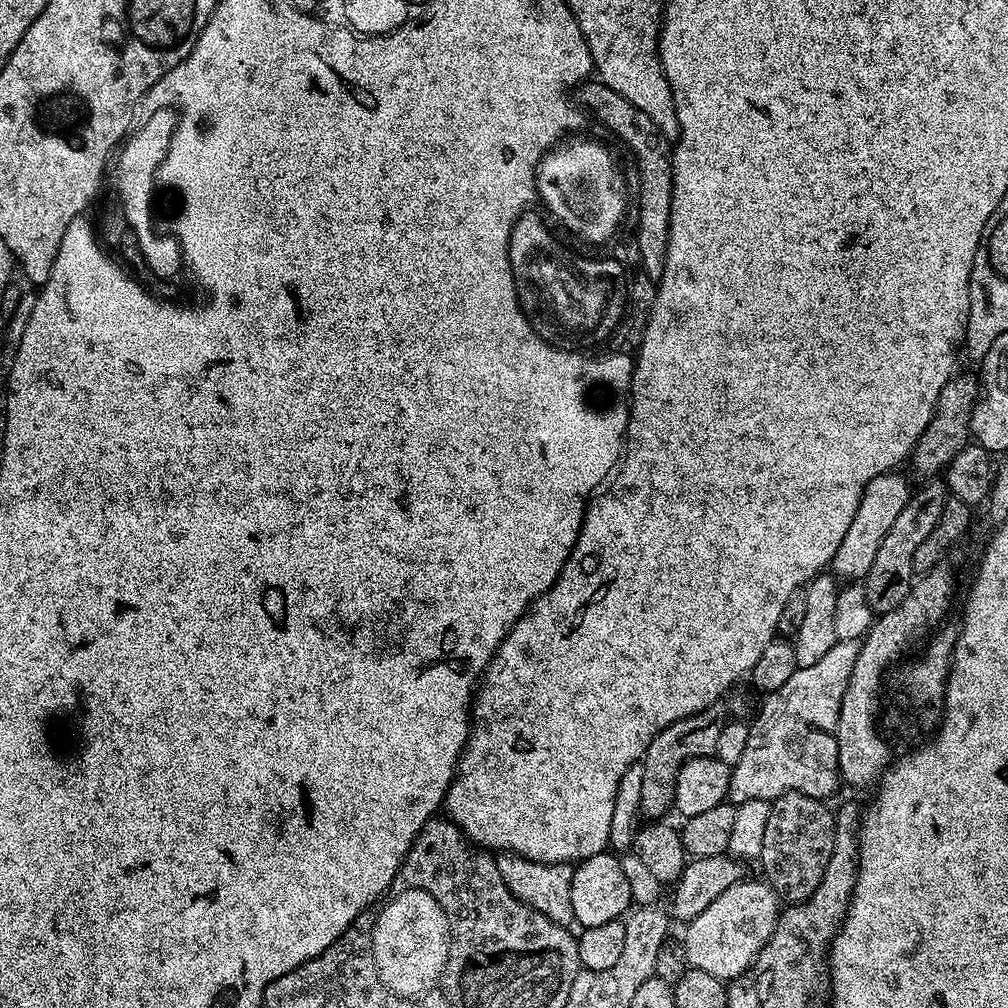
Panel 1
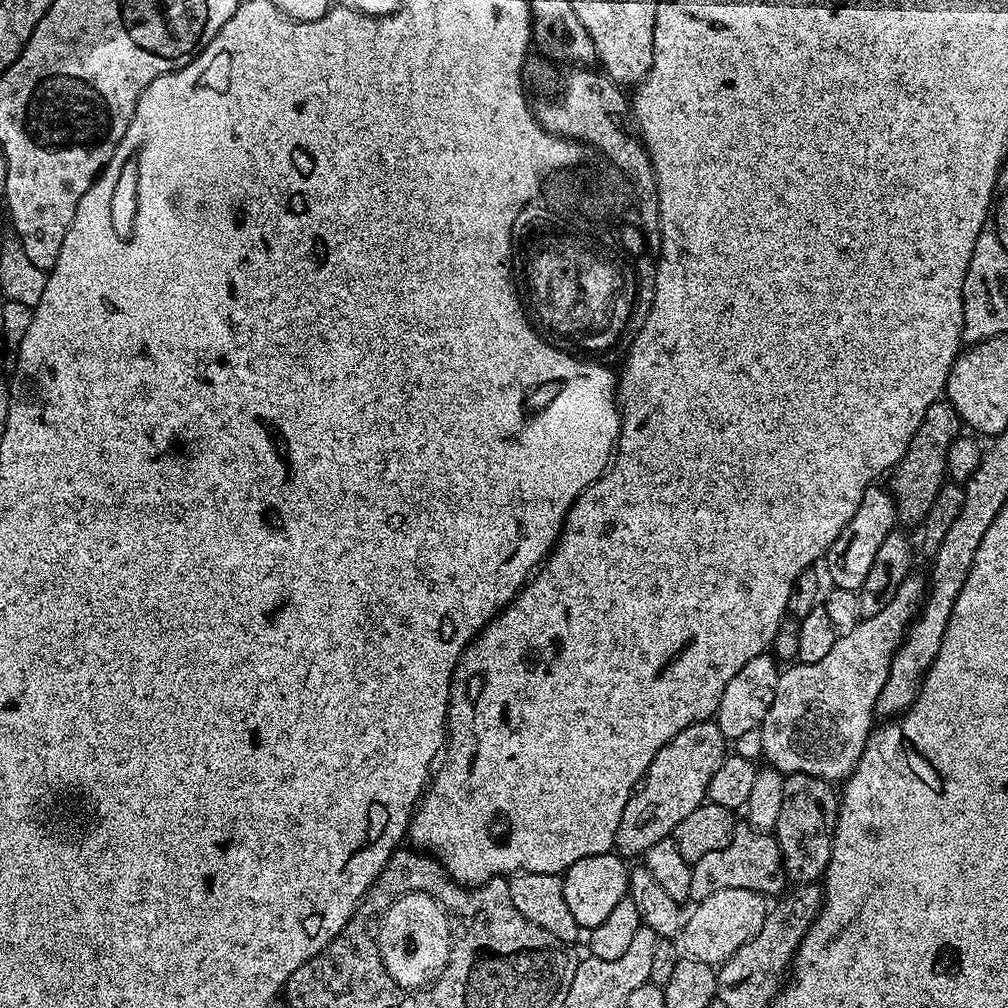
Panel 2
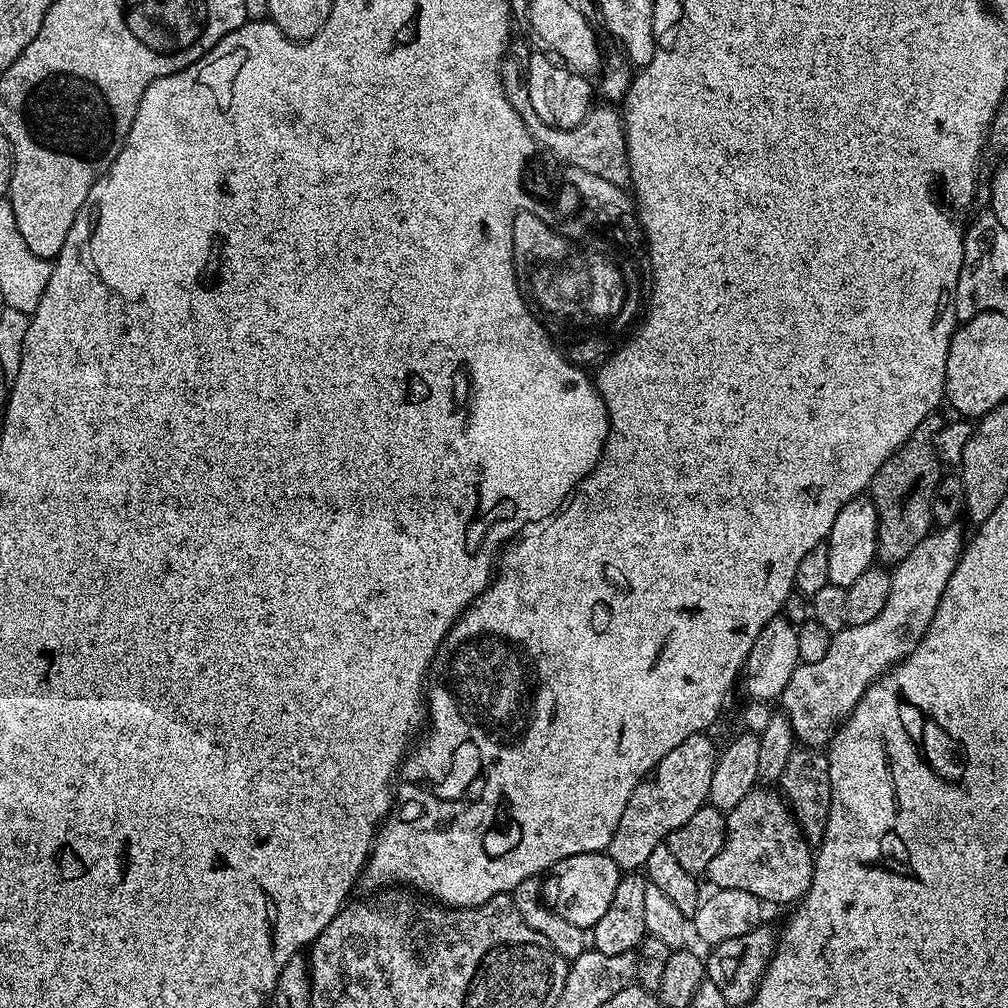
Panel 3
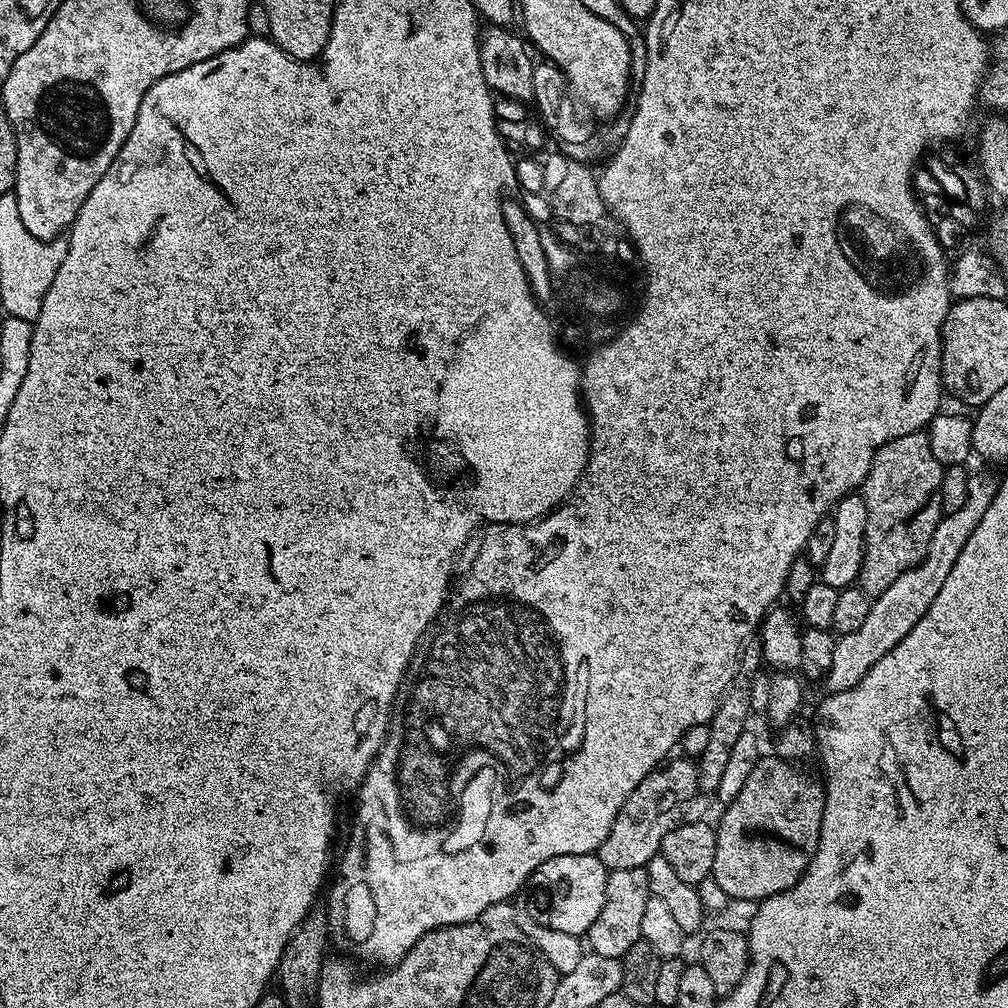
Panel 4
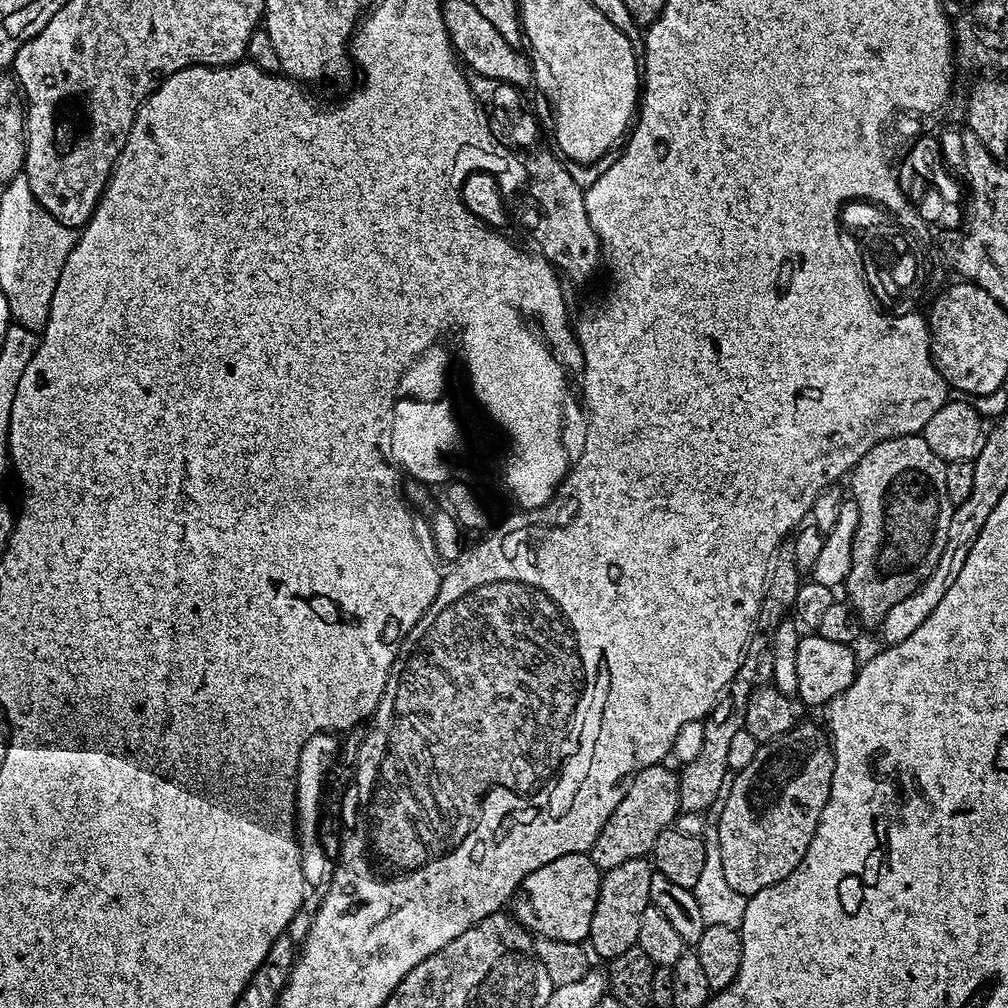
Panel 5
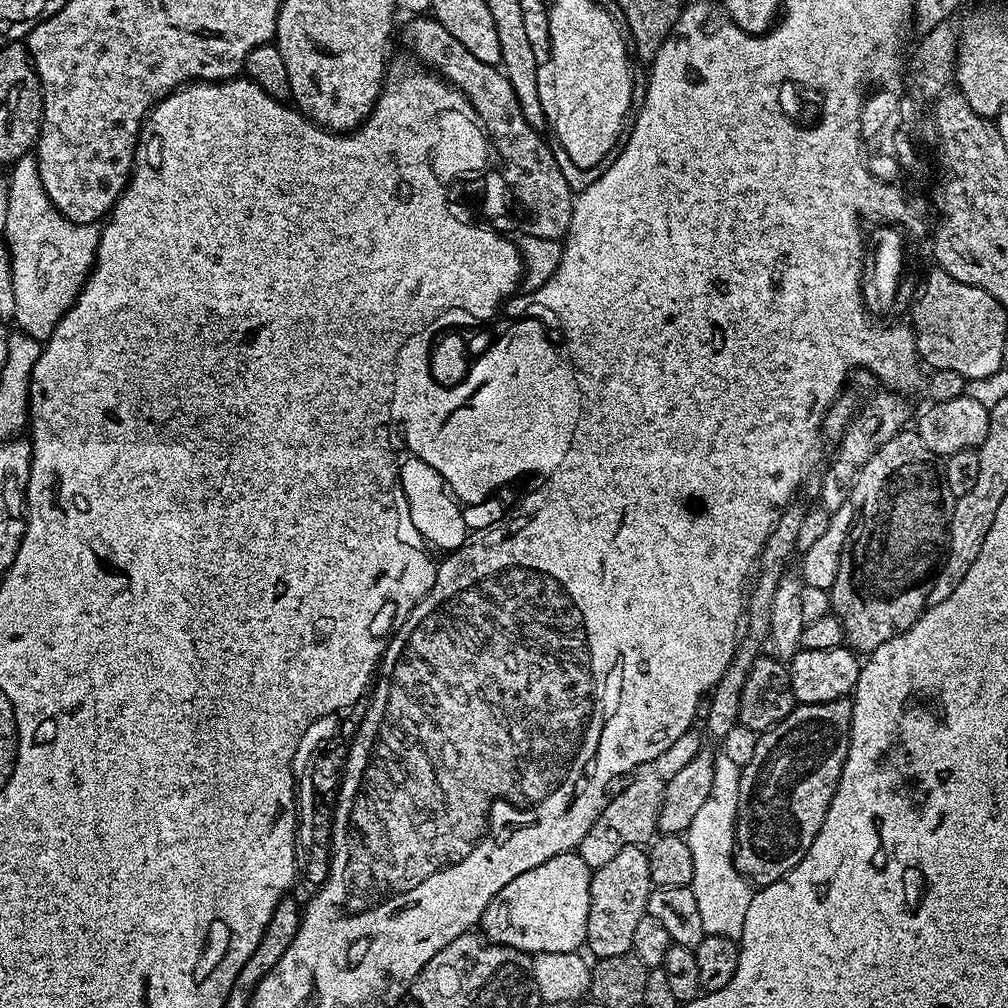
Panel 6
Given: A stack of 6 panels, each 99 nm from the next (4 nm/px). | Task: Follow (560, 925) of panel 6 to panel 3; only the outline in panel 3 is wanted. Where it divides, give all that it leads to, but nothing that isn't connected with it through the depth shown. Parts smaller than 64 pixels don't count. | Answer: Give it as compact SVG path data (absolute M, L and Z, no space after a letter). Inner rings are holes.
M607 851L574 854L570 858L562 858L562 862L548 869L542 880L542 895L548 907L562 914L566 922L574 922L574 926L590 930L598 918L606 914L614 898L614 890L618 890L621 875L619 866L608 857Z

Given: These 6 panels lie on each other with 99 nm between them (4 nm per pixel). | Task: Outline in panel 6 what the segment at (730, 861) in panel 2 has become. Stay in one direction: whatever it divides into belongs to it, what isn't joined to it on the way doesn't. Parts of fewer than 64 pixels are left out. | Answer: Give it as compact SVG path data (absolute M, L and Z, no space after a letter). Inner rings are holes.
M851 699L797 704L782 722L757 735L754 758L743 765L738 786L738 810L736 811L736 868L749 881L763 886L782 878L810 850L810 842L818 838L826 810L836 793L836 787L846 762L852 730Z

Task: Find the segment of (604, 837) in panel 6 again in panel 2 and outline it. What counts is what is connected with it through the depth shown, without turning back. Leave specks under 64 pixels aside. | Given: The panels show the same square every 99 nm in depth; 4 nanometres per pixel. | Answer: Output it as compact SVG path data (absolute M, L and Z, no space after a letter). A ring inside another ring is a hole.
M710 719L686 726L686 730L674 734L674 738L670 738L670 742L666 742L666 746L662 746L662 750L658 750L654 762L650 762L642 783L626 802L626 810L622 810L622 822L618 822L618 834L614 845L615 851L621 857L643 857L644 853L650 850L650 846L654 846L654 842L669 839L675 833L678 822L682 822L682 818L688 817L693 810L698 810L700 804L705 803L710 778L714 778L714 774L718 774L718 766L722 766L724 761L726 755L724 747L726 747L726 741L722 731L719 730L715 719Z

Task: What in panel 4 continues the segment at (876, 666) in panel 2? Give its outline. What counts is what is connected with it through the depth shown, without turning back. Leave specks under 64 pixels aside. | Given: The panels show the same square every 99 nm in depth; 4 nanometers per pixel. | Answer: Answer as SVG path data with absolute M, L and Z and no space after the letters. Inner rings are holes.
M973 475L968 481L966 503L959 510L947 513L940 520L924 561L918 567L902 574L902 578L898 578L894 586L890 586L872 600L872 609L870 614L866 614L866 622L862 622L862 626L854 634L846 634L837 639L834 662L826 677L829 693L841 692L855 686L867 674L870 666L878 662L878 658L890 654L890 650L894 650L894 646L898 646L898 642L902 642L902 638L906 638L906 634L910 634L910 630L918 626L926 610L930 610L930 602L938 598L942 582L950 578L950 570L954 570L958 554L962 554L966 542L970 542L970 534L978 530L982 514L990 510L990 502L996 496L997 487L995 479L992 481L988 476Z

